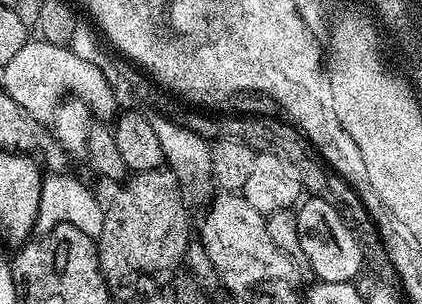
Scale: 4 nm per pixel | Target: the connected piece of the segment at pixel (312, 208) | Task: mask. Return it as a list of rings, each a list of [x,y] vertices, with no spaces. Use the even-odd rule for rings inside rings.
[[[315,198],[306,200],[299,205],[296,212],[297,232],[298,242],[301,243],[301,250],[304,251],[303,259],[312,267],[313,277],[317,281],[326,283],[355,281],[356,275],[359,274],[360,268],[362,272],[365,263],[354,234],[346,226],[338,210],[334,210],[334,206]]]

